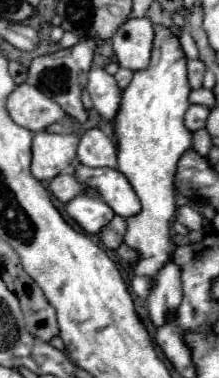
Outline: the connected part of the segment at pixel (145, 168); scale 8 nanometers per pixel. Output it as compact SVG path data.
M155 25L155 39L151 63L147 69L135 71L129 87L123 93L119 113L115 117L115 133L119 139L117 159L119 171L129 179L141 199L141 213L127 219L125 243L139 253L135 275L151 275L169 259L173 245L169 237L169 221L175 215L175 189L173 177L179 157L191 147L191 133L183 125L183 115L189 107L187 59L181 49L179 37L165 25Z

